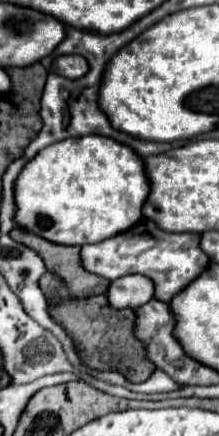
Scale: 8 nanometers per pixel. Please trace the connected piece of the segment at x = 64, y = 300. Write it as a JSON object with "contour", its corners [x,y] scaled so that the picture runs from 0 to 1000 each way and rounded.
{"contour":[[[215,624],[178,656],[224,693],[233,725],[306,752],[306,761],[361,784],[361,798],[379,803],[379,830],[406,844],[443,849],[543,849],[580,862],[589,876],[662,876],[699,853],[708,839],[680,830],[662,812],[662,789],[616,771],[616,711],[553,706],[525,711],[498,702],[489,679],[406,679],[406,683],[333,683],[279,638],[260,628]]]}

